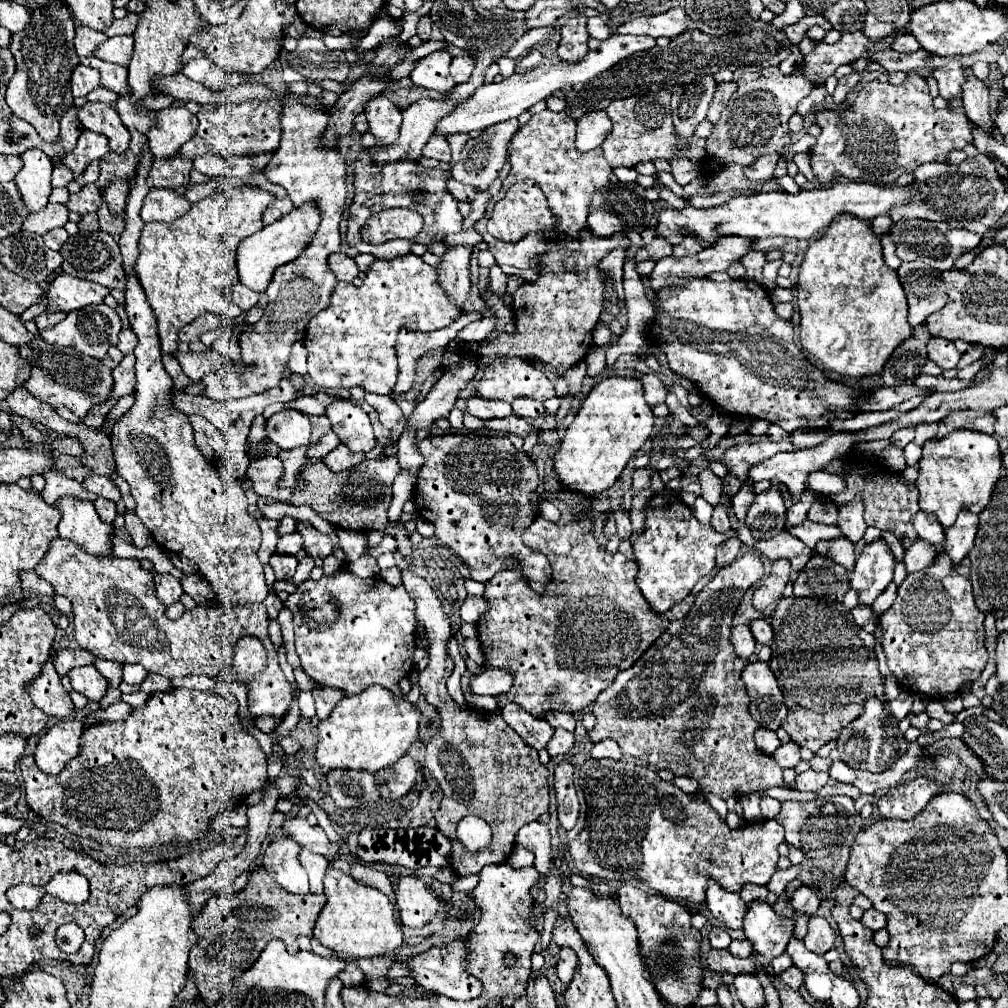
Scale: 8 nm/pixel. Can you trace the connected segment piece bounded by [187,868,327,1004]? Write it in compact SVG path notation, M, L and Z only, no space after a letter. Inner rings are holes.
M263 868L251 872L245 890L237 894L215 894L203 906L201 914L191 922L191 930L197 934L197 944L189 952L189 974L199 990L203 1004L215 1004L227 996L235 984L235 978L249 970L269 940L283 940L289 954L297 954L297 938L311 936L321 908L325 906L325 894L289 894L283 890Z

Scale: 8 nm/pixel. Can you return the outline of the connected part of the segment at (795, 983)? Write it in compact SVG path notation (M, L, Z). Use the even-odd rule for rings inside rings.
M791 966L791 968L785 970L783 974L779 974L779 978L781 978L785 984L789 984L793 990L799 990L799 988L803 986L803 976L801 976L801 972L797 972L795 966Z

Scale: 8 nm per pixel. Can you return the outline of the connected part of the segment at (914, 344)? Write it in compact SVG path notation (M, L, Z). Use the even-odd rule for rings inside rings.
M915 326L913 328L913 336L907 338L901 346L897 346L891 354L891 358L885 362L881 378L885 386L897 386L897 384L909 384L913 382L919 372L921 366L927 360L927 340L931 338L931 334L927 332L927 326Z

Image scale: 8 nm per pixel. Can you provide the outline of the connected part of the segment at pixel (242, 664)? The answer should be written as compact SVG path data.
M245 636L239 640L235 650L235 668L239 676L255 676L263 670L263 664L267 660L267 652L259 638Z

